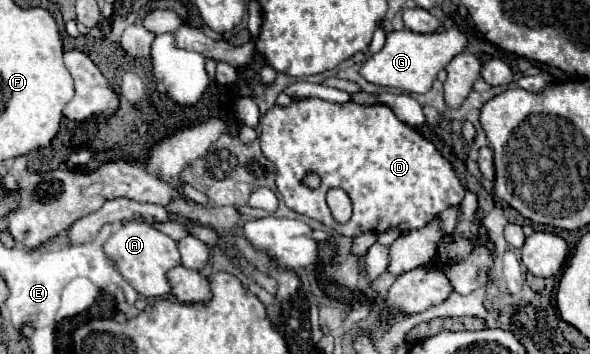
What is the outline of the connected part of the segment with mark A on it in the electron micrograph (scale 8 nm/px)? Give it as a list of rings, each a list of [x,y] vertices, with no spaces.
[[[127,221],[123,227],[109,237],[105,243],[105,251],[109,257],[117,259],[117,267],[123,277],[143,295],[143,297],[161,297],[171,291],[165,273],[171,267],[179,265],[179,251],[171,237],[155,231],[151,223],[145,221]]]

